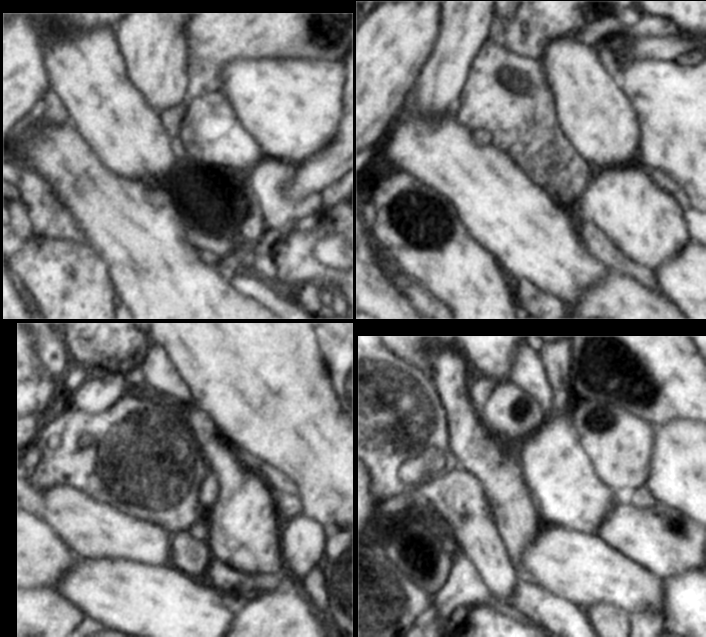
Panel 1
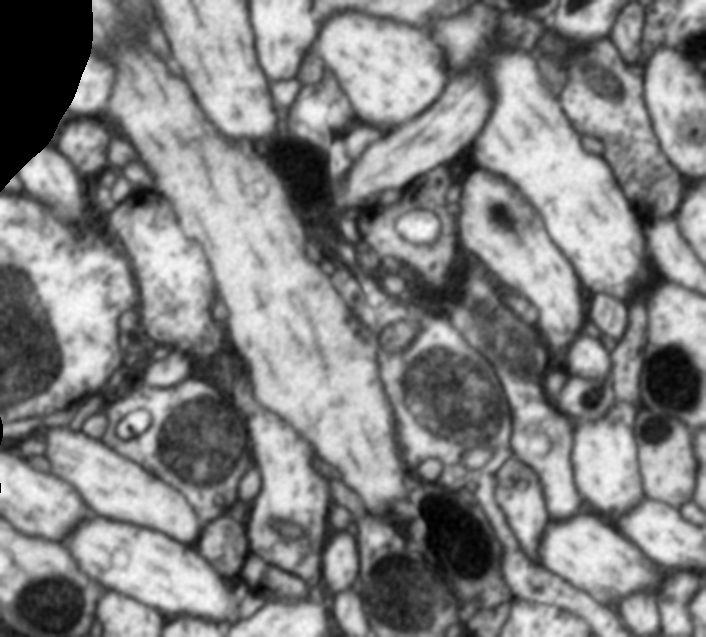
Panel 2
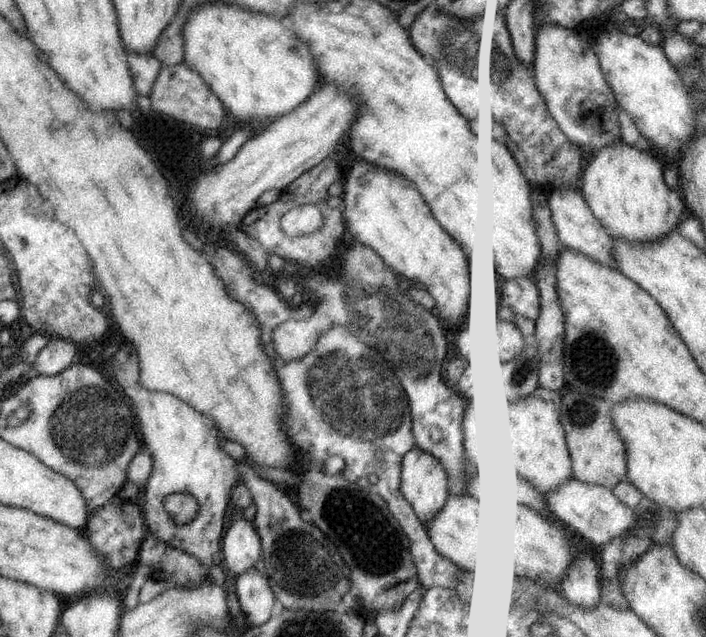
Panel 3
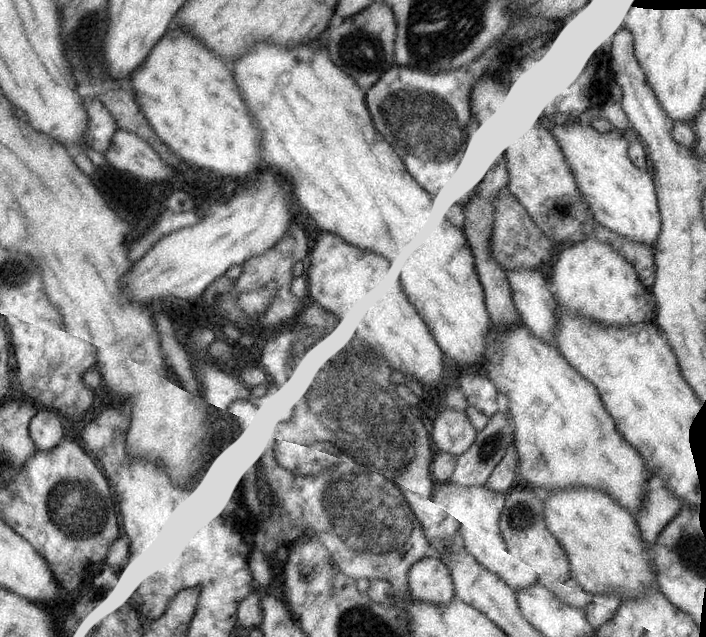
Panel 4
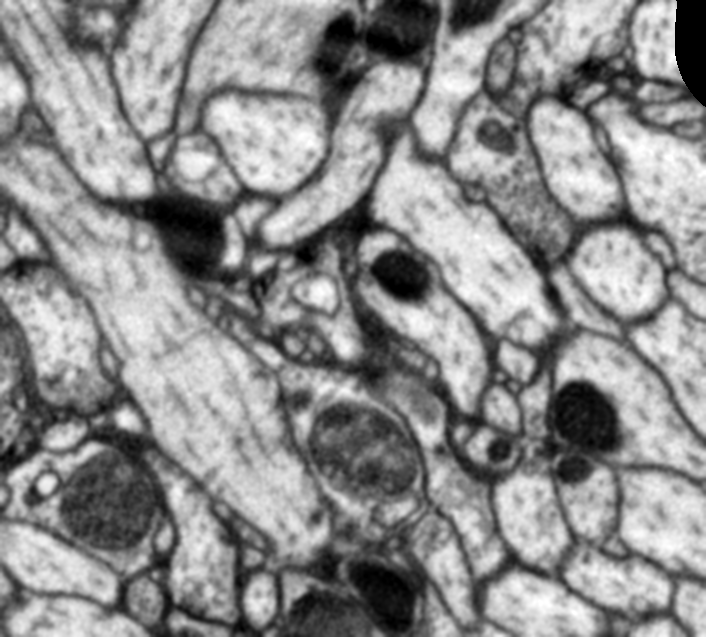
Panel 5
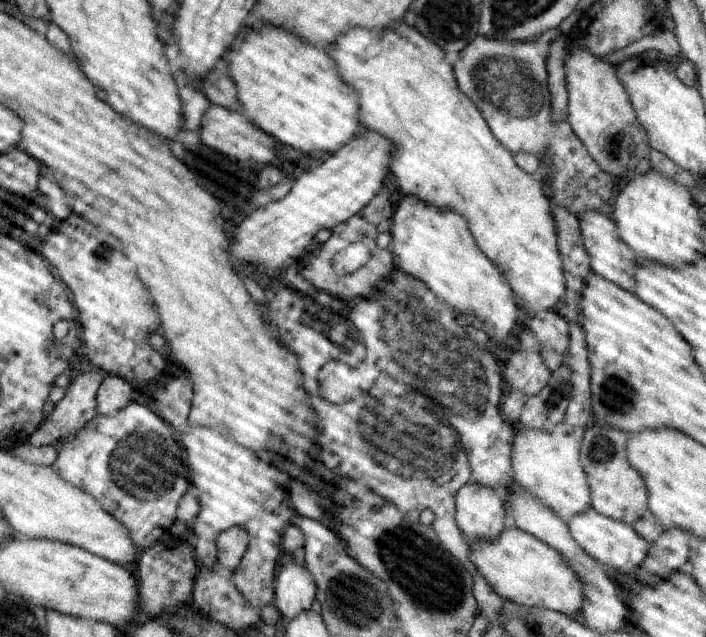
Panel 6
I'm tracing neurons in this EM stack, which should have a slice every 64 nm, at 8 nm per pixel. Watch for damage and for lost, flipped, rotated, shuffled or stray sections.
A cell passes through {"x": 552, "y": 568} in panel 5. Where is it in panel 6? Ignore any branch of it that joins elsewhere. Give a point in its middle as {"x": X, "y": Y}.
{"x": 546, "y": 463}

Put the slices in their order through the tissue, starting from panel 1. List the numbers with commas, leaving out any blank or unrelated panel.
1, 5, 2, 3, 6, 4

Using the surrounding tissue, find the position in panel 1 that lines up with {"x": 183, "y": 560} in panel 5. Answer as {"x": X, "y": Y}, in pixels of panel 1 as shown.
{"x": 223, "y": 514}

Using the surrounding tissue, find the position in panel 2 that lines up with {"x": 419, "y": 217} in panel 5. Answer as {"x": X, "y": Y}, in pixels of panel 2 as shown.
{"x": 532, "y": 166}

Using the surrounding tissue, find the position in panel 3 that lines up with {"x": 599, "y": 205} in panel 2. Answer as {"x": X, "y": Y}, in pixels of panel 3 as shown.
{"x": 504, "y": 192}

